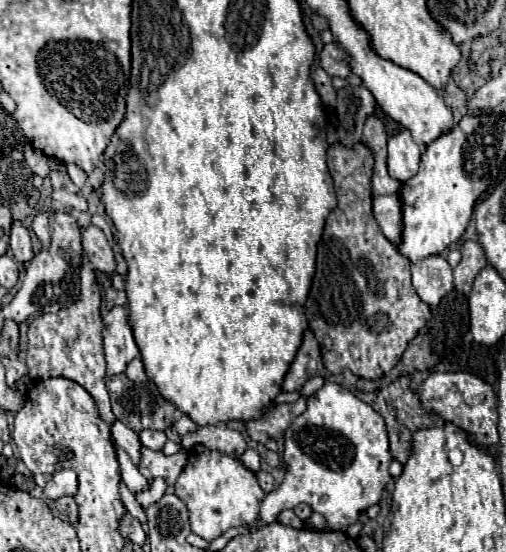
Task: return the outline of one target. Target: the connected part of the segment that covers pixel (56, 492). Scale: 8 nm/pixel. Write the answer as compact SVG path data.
M59 471L43 487L43 495L49 497L49 499L59 499L63 495L75 495L75 493L77 493L77 475L75 475L75 471Z

